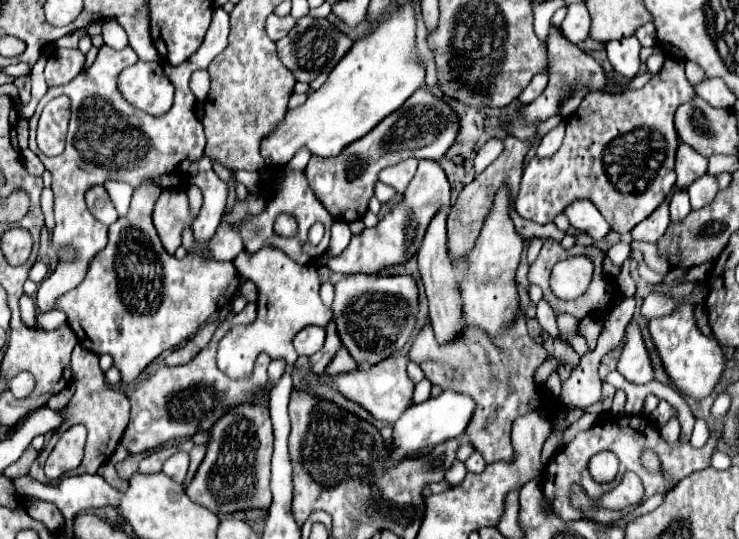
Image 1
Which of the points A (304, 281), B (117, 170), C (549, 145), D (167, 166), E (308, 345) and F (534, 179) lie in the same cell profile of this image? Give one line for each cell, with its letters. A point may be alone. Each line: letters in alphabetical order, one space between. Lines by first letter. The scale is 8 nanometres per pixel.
A
B D
C
E
F

